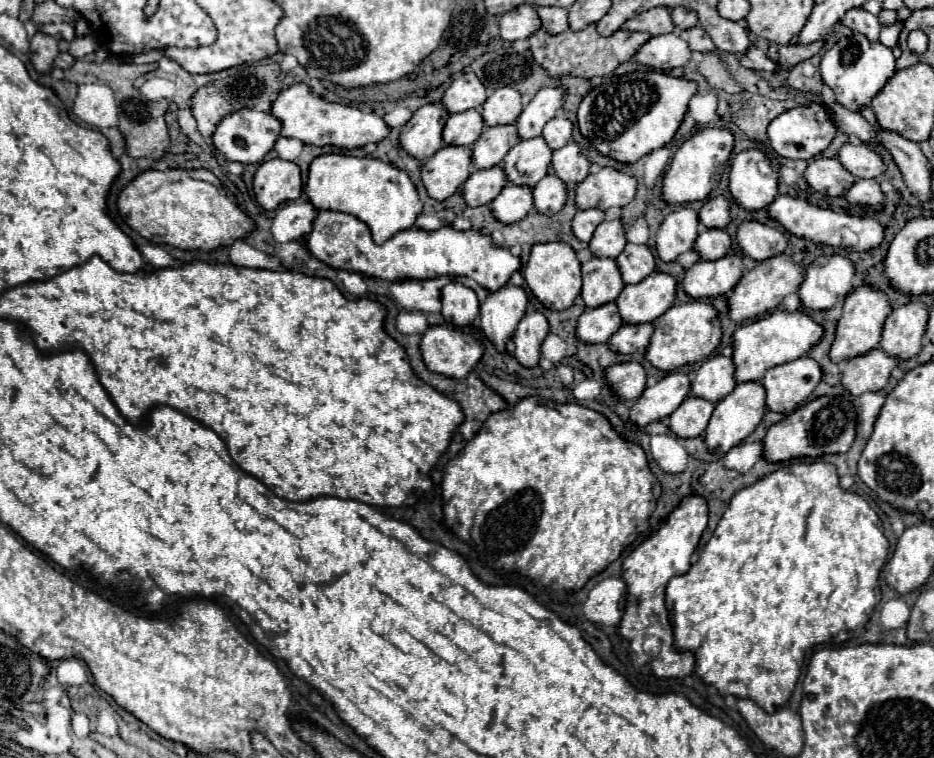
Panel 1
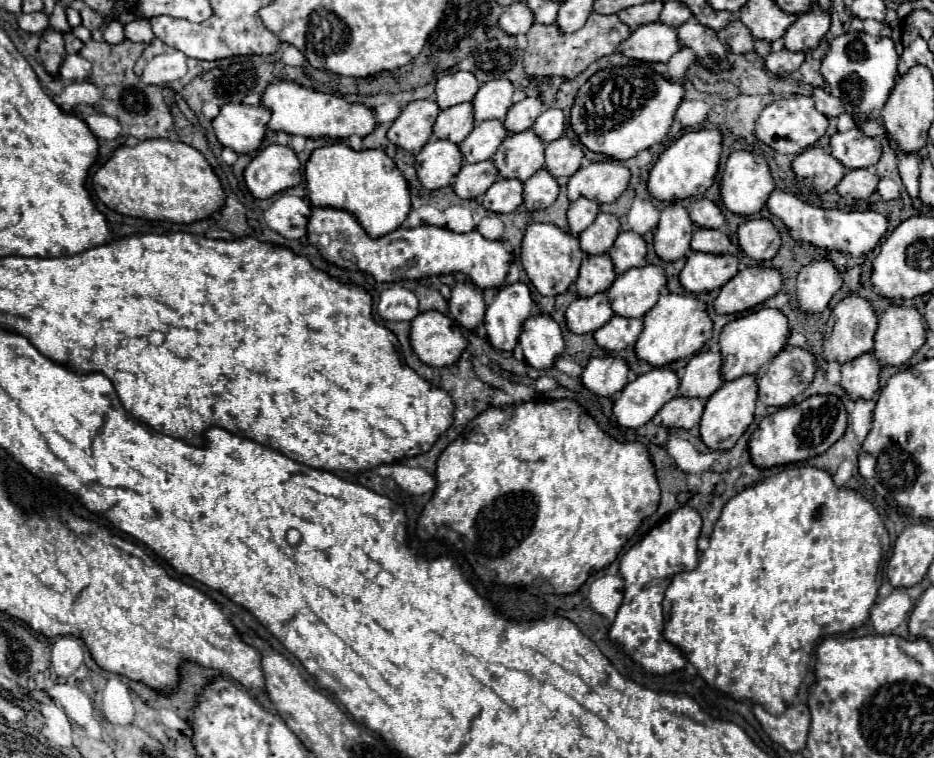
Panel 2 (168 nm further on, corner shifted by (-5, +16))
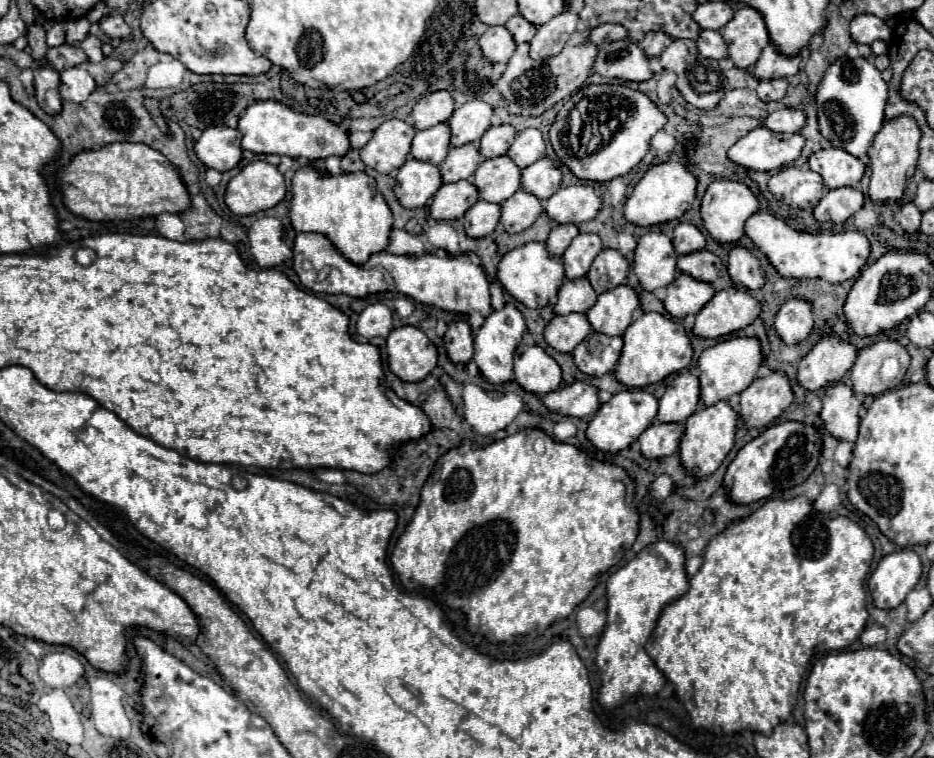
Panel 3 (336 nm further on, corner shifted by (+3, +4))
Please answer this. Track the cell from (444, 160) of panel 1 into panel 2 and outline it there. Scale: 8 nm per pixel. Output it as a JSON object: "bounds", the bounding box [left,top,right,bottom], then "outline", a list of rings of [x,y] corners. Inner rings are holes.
{"bounds":[416,140,462,190],"outline":[[[428,140],[416,154],[416,174],[424,188],[436,190],[448,186],[462,166],[462,154],[458,144],[448,140]]]}

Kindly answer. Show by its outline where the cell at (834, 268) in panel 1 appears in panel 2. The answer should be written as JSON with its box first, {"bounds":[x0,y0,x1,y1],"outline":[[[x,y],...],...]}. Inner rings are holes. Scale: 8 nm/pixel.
{"bounds":[796,260,842,314],"outline":[[[818,260],[804,266],[796,280],[800,310],[804,314],[822,312],[840,286],[842,276],[838,276],[838,270],[828,260]]]}

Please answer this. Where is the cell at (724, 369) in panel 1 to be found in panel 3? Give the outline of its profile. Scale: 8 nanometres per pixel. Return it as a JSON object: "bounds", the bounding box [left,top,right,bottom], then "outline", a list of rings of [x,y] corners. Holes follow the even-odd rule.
{"bounds":[656,374,700,422],"outline":[[[678,374],[660,398],[660,410],[656,414],[658,422],[684,422],[696,412],[700,402],[700,380],[690,374]]]}

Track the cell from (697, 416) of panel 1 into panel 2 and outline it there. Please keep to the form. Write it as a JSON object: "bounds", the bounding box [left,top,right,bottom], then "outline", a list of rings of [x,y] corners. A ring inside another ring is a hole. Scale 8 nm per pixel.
{"bounds":[660,396,704,430],"outline":[[[676,396],[662,406],[660,418],[662,418],[664,428],[690,430],[690,428],[698,426],[698,422],[702,418],[702,412],[704,412],[704,400]]]}

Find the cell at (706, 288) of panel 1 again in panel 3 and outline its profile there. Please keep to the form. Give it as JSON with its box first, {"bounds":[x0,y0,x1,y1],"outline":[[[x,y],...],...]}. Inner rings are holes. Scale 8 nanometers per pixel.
{"bounds":[664,274,716,318],"outline":[[[678,274],[676,280],[666,290],[668,290],[668,296],[664,300],[664,306],[666,306],[668,314],[674,318],[684,318],[688,314],[696,314],[716,294],[716,290],[710,282],[696,280],[688,274]]]}

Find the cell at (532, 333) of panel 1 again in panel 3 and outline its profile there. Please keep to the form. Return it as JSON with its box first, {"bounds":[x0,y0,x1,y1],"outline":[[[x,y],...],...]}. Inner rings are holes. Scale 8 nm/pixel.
{"bounds":[514,344,562,396],"outline":[[[520,344],[514,352],[514,380],[526,390],[538,396],[560,388],[562,374],[558,362],[536,344]]]}

